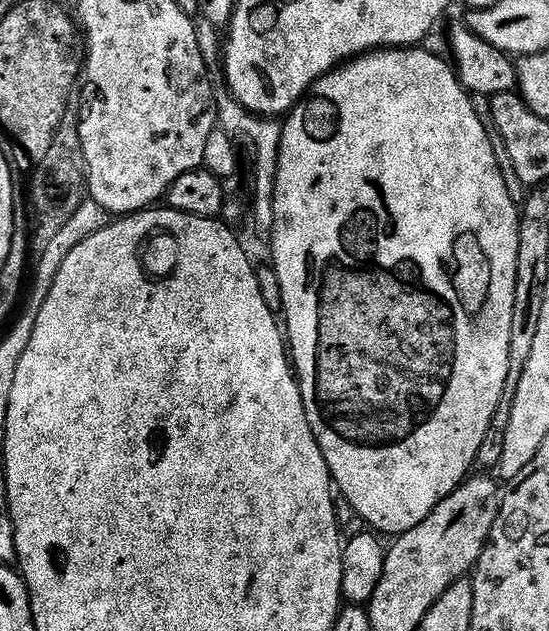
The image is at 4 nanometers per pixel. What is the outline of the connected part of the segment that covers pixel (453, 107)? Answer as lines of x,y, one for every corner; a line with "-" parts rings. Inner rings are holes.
382,48
382,49
379,49
379,50
375,50
375,51
372,51
372,52
370,52
370,53
367,53
367,54
363,54
363,55
360,55
360,56
358,56
358,57
356,57
356,58
354,58
354,59
352,59
352,60
350,60
350,61
348,61
348,62
346,62
346,63
344,63
344,64
342,64
342,65
340,65
340,66
338,66
338,67
337,67
337,69
336,69
336,70
333,70
333,71
332,71
332,72
330,72
330,73
329,73
329,74
324,74
324,76
322,76
322,77
321,77
321,78
320,78
320,79
319,79
319,80
318,80
318,81
317,81
317,82
316,82
316,83
315,83
315,84
314,84
314,85
313,85
313,86
312,86
312,88
310,88
310,89
309,89
309,93
308,93
308,94
306,94
306,95
305,95
305,97
304,97
304,98
302,98
302,99
301,99
301,101
300,101
300,102
298,102
298,103
297,103
297,105
296,105
296,106
294,106
294,107
293,107
293,109
292,109
292,110
290,110
290,111
289,111
289,113
288,113
288,115
287,115
287,117
286,117
286,118
285,118
285,119
284,119
284,122
283,122
283,128
282,128
282,142
281,142
281,147
280,147
280,148
279,148
279,152
278,152
278,164
277,164
277,178
276,178
276,179
275,179
275,180
274,180
274,226
273,226
273,232
272,232
272,235
271,235
271,243
272,243
272,242
273,242
273,259
271,259
271,265
272,265
272,267
273,267
273,271
275,271
275,272
276,272
276,274
277,274
277,275
278,275
278,276
279,276
279,288
280,288
280,289
281,289
281,295
282,295
282,296
283,296
283,304
282,304
282,305
281,305
281,310
282,310
282,311
283,311
283,326
284,326
284,329
285,329
285,330
286,330
286,331
287,331
287,346
288,346
288,349
289,349
289,350
290,350
290,351
291,351
291,362
292,362
292,365
293,365
293,366
294,366
294,367
295,367
295,373
296,373
296,375
297,375
297,380
298,380
298,383
299,383
299,385
300,385
300,387
301,387
301,395
302,395
302,396
303,396
303,408
304,408
304,409
305,409
305,411
306,411
306,412
307,412
307,420
308,420
308,421
309,421
309,423
310,423
310,424
311,424
311,432
312,432
312,433
313,433
313,435
314,435
314,436
315,436
315,440
316,440
316,441
317,441
317,443
318,443
318,444
319,444
319,448
320,448
320,449
321,449
321,451
322,451
322,452
323,452
323,456
324,456
324,457
325,457
325,459
326,459
326,460
327,460
327,468
328,468
328,469
329,469
329,474
330,474
330,476
332,476
332,477
333,477
333,481
334,481
334,483
335,483
335,486
336,486
336,489
337,489
337,490
338,490
338,491
339,491
339,494
340,494
340,495
341,495
341,496
343,496
343,497
345,497
345,498
346,498
346,499
347,499
347,500
349,500
349,501
350,501
350,503
351,503
351,505
352,505
352,506
353,506
353,508
354,508
354,512
355,512
355,514
356,514
356,517
357,517
357,518
358,518
358,519
360,519
360,521
361,521
361,522
362,522
362,520
363,520
363,521
365,521
365,522
366,522
366,524
367,524
367,525
369,525
369,526
366,526
366,527
369,527
369,528
372,528
372,529
373,529
373,530
374,530
374,531
377,531
377,532
380,532
380,533
381,533
381,534
382,534
382,535
385,535
385,534
393,534
393,535
392,535
392,536
400,536
400,535
402,535
402,534
406,534
406,533
407,533
407,531
409,531
409,530
410,530
410,529
411,529
411,528
415,528
415,527
416,527
416,526
417,526
417,525
419,525
419,524
420,524
420,523
421,523
421,521
422,521
422,520
423,520
423,519
425,519
425,517
427,517
427,516
428,516
428,514
430,514
430,512
432,512
432,510
434,510
434,508
435,508
435,507
436,507
436,506
437,506
437,505
439,505
439,503
441,503
441,501
443,501
443,500
444,500
444,498
446,498
446,497
447,497
447,496
448,496
448,494
449,494
449,493
451,493
451,491
453,491
453,490
455,490
455,489
457,489
457,487
458,487
458,486
460,486
460,485
461,485
461,483
462,483
462,482
464,482
464,481
465,481
465,479
466,479
466,478
468,478
468,477
470,477
470,474
471,474
471,471
472,471
472,470
469,470
469,469
471,469
471,468
472,468
472,466
473,466
473,462
474,462
474,466
475,466
475,463
476,463
476,462
477,462
477,461
478,461
478,458
479,458
479,455
480,455
480,453
481,453
481,446
482,446
482,444
483,444
483,443
485,443
485,438
486,438
486,437
487,437
487,436
488,436
488,435
489,435
489,429
490,429
490,428
491,428
491,424
492,424
492,423
493,423
493,417
494,417
494,416
495,416
495,412
496,412
496,411
497,411
497,409
498,409
498,408
499,408
499,404
500,404
500,403
501,403
501,397
502,397
502,396
503,396
503,388
504,388
504,387
505,387
505,381
506,381
506,380
507,380
507,372
508,372
508,371
509,371
509,349
510,349
510,348
511,348
511,316
512,316
512,315
513,315
513,313
514,313
514,312
515,312
515,284
516,284
516,283
517,283
517,281
516,281
516,280
515,280
515,268
516,268
516,267
517,267
517,223
518,223
518,221
519,221
519,206
518,206
518,205
517,205
517,204
515,204
515,203
513,203
513,202
512,202
512,200
511,200
511,195
510,195
510,193
509,193
509,191
508,191
508,190
507,190
507,186
506,186
506,185
505,185
505,184
504,184
504,180
503,180
503,176
502,176
502,175
501,175
501,174
500,174
500,166
499,166
499,164
498,164
498,163
497,163
497,162
496,162
496,156
495,156
495,151
494,151
494,149
493,149
493,148
492,148
492,146
491,146
491,130
490,130
490,127
489,127
489,126
488,126
488,125
486,125
486,124
485,124
485,123
483,123
483,121
481,121
481,120
479,120
479,116
477,116
477,115
476,115
476,109
475,109
475,108
474,108
474,107
473,107
473,99
472,99
472,97
471,97
471,95
470,95
470,93
469,93
469,91
468,91
468,90
466,90
466,89
465,89
465,87
464,87
464,86
462,86
462,85
461,85
461,80
460,80
460,78
458,78
458,77
457,77
457,72
456,72
456,69
454,69
454,67
453,67
453,66
452,66
452,65
450,65
450,63
449,63
449,62
448,62
448,61
446,61
446,59
445,59
445,58
444,58
444,57
441,57
441,56
439,56
439,55
432,55
432,54
431,54
431,52
429,52
429,51
427,51
427,50
425,50
425,49
422,49
422,48

